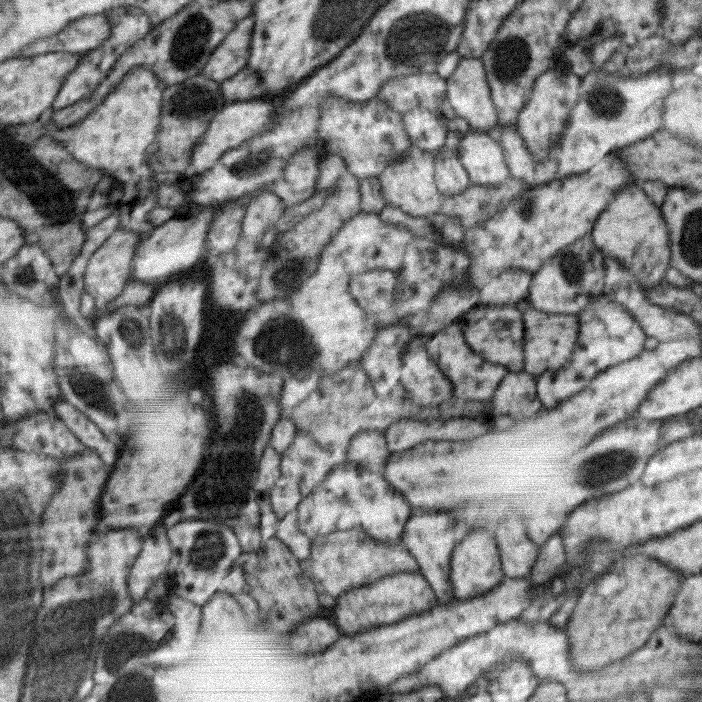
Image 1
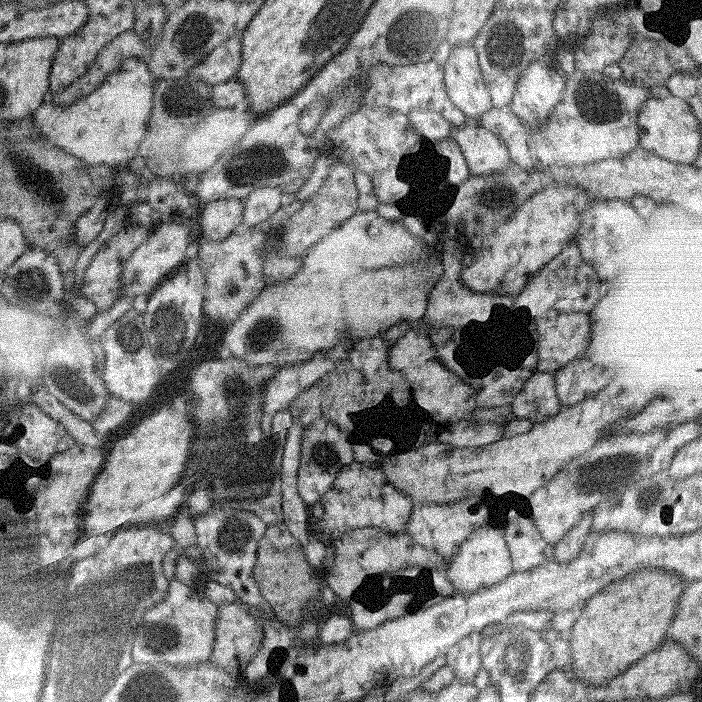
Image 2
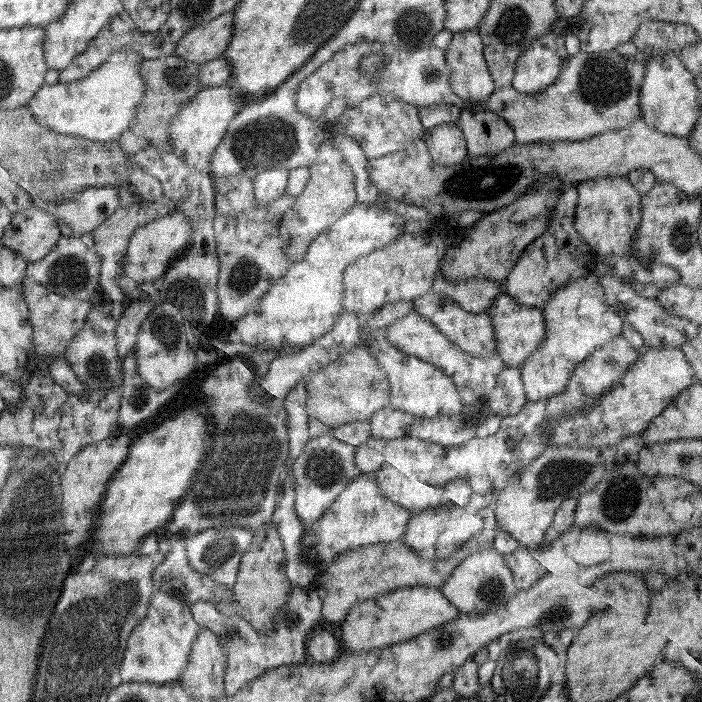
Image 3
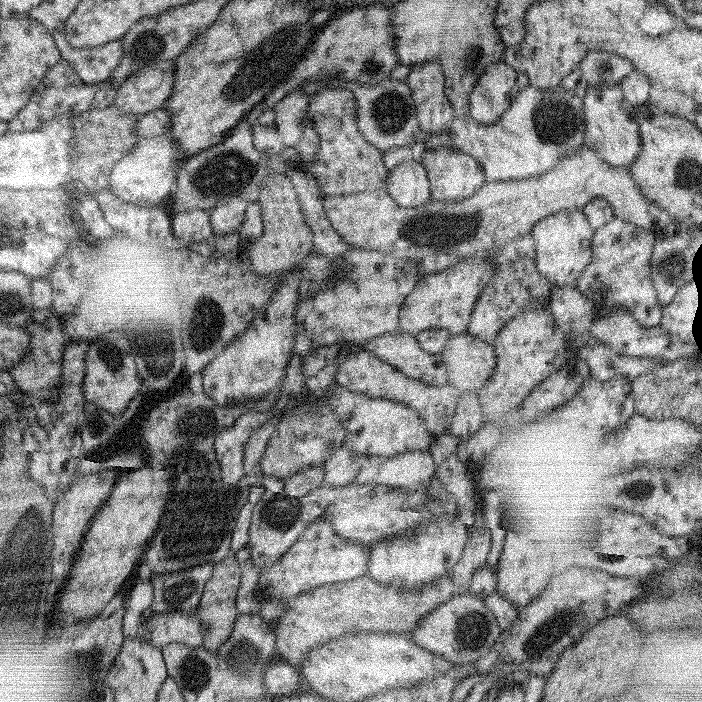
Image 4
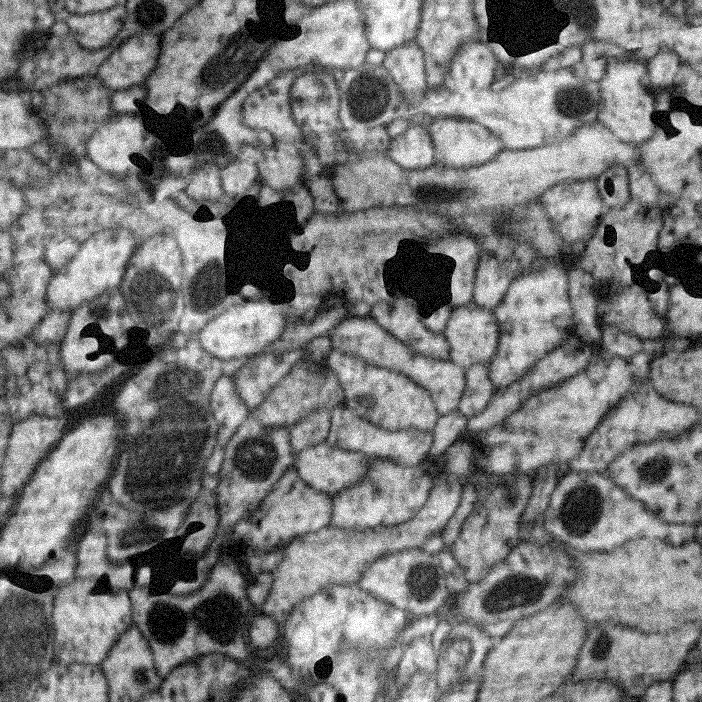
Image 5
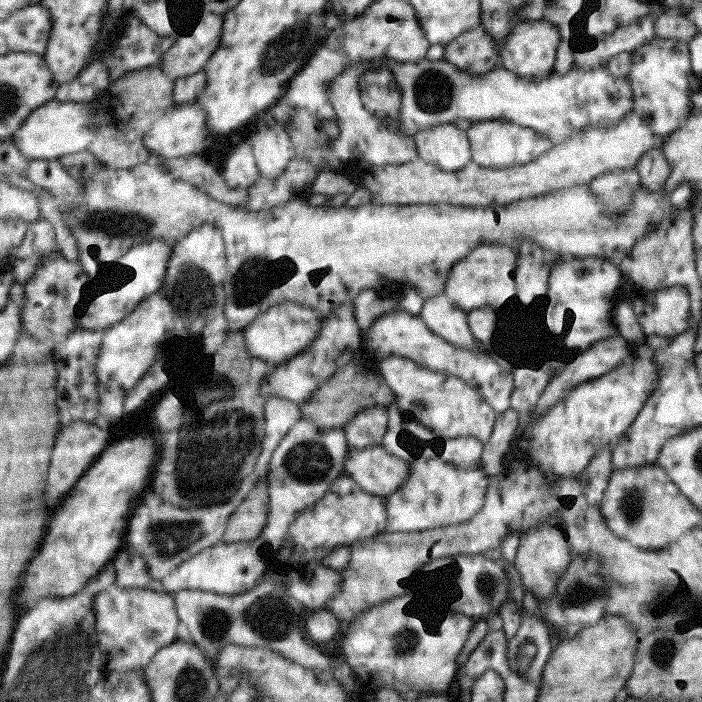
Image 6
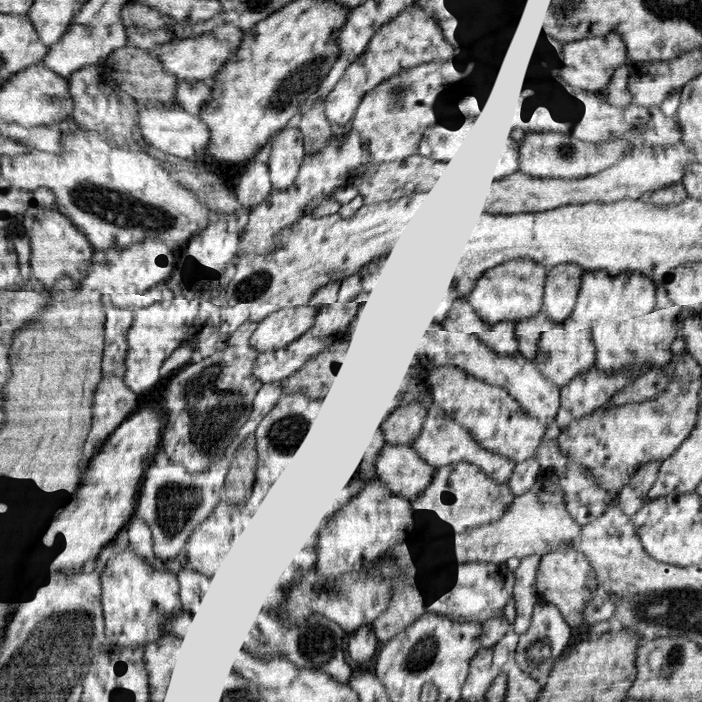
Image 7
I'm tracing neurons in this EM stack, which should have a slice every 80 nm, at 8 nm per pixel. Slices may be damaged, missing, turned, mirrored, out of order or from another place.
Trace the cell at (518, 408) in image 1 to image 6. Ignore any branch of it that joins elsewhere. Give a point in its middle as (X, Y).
(529, 378)

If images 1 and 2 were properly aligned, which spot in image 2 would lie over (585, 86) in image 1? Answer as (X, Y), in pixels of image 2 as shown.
(579, 86)

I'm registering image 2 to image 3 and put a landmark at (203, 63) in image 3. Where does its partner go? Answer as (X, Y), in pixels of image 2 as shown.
(204, 89)

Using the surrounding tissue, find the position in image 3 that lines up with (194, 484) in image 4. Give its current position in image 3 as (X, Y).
(222, 440)

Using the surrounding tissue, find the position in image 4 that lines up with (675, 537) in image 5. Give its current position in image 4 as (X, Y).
(675, 548)

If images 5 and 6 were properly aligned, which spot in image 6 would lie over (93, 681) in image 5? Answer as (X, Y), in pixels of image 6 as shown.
(144, 689)

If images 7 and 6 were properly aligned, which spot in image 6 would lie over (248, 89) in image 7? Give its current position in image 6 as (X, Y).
(226, 75)

